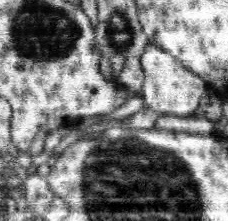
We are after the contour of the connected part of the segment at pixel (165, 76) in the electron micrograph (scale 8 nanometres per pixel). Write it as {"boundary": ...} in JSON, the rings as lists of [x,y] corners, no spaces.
{"boundary":[[[149,45],[140,56],[140,63],[144,70],[145,80],[140,94],[147,107],[160,114],[193,116],[200,105],[200,99],[208,94],[208,87],[202,76],[196,75],[192,70],[183,67],[182,62],[176,59],[161,47]]]}

